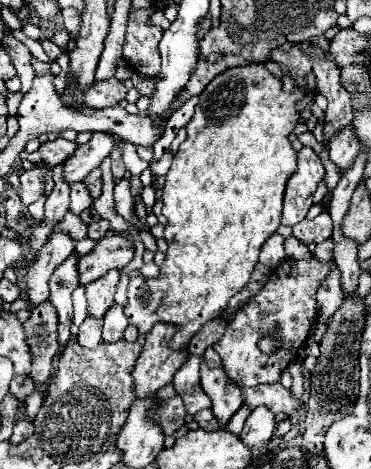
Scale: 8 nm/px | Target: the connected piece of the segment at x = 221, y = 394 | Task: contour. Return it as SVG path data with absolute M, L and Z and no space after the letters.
M206 348L200 366L200 384L206 396L212 400L212 414L220 428L226 428L228 420L242 406L242 388L234 388L222 372L222 360L214 348Z

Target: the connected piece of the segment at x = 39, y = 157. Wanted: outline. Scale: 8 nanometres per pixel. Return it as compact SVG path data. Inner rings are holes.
M56 138L52 142L44 142L40 144L40 148L32 154L28 154L28 160L30 162L44 162L46 166L54 168L58 164L64 164L76 150L76 142L70 142L70 140L64 140L64 138Z

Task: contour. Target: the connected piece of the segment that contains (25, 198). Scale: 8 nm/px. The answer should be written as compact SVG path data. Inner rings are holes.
M32 168L32 170L22 172L20 186L18 186L18 196L20 196L24 206L30 206L32 202L38 200L38 196L44 190L44 182L42 182L44 176L46 176L46 170L42 170L42 168Z

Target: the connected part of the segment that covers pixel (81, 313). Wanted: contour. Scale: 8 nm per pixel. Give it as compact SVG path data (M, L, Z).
M78 286L72 294L74 300L74 326L80 326L86 318L86 296L84 296L84 286Z

